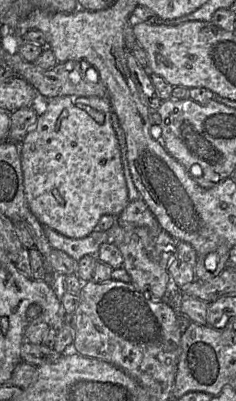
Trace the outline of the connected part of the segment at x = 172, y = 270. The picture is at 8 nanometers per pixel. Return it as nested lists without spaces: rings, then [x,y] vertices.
[[[178,242],[173,259],[168,267],[172,287],[180,288],[196,280],[195,265],[197,259],[198,255],[189,243]]]

